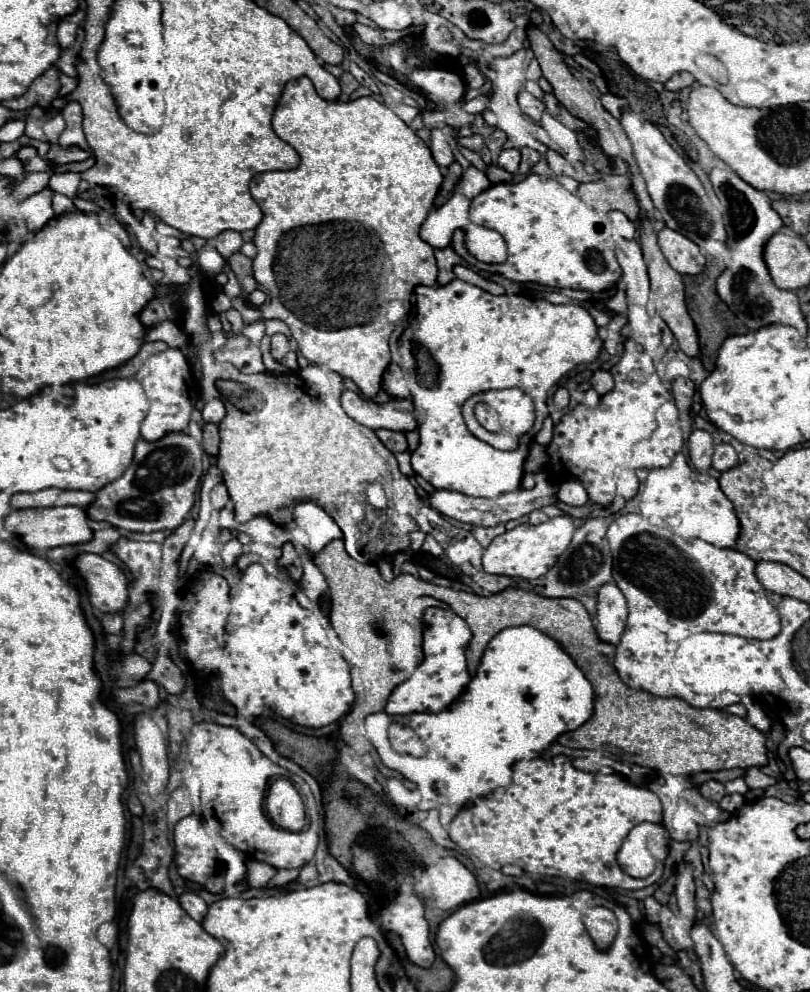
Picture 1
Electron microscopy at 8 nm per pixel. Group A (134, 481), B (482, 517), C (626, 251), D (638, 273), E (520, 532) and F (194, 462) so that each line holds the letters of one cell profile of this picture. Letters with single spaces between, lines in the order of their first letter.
A F
B
C D
E

